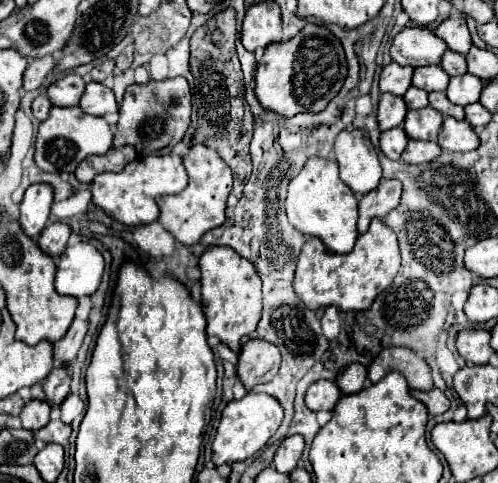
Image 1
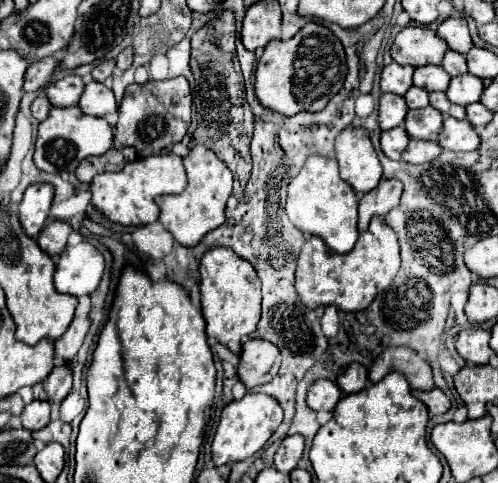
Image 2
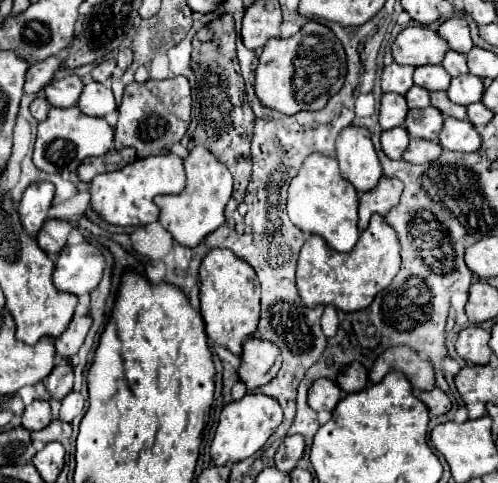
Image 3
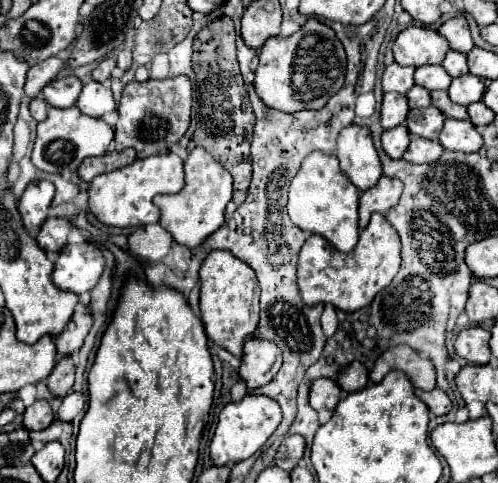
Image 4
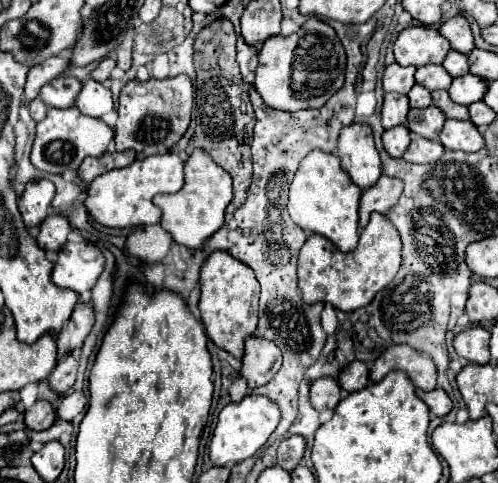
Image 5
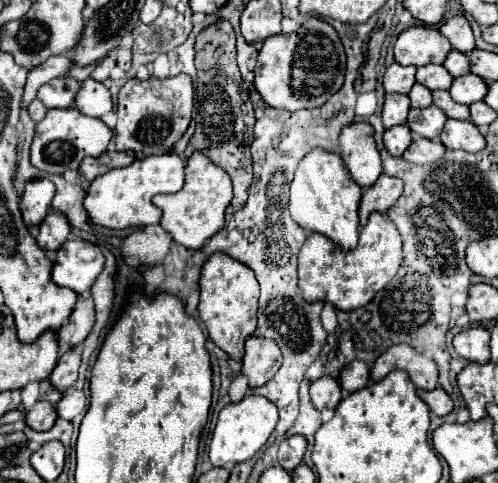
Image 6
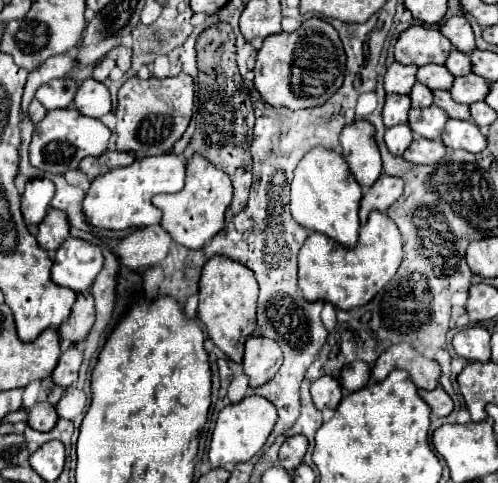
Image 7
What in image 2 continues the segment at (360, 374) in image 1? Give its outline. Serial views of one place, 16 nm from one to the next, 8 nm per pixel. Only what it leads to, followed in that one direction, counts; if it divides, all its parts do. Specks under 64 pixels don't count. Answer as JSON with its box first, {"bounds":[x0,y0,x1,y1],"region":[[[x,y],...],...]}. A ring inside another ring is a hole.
{"bounds":[336,362,368,394],"region":[[[356,362],[338,374],[336,384],[344,394],[354,394],[354,392],[360,392],[364,388],[366,378],[368,378],[368,370]]]}

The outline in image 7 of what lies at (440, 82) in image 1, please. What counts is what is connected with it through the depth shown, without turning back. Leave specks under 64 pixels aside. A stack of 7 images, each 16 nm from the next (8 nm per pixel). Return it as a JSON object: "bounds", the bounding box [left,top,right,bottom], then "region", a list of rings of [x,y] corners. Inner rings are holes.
{"bounds":[416,64,454,90],"region":[[[428,64],[428,66],[418,68],[416,80],[426,84],[430,90],[450,90],[452,82],[454,82],[454,76],[444,66]]]}

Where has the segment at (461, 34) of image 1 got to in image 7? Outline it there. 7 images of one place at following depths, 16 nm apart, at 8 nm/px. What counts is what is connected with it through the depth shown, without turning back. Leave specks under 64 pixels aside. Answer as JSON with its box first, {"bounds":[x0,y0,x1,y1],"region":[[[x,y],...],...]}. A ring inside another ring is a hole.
{"bounds":[440,16,474,54],"region":[[[452,16],[442,28],[440,32],[452,42],[452,46],[460,52],[470,54],[474,50],[474,34],[470,28],[470,22],[464,16]]]}

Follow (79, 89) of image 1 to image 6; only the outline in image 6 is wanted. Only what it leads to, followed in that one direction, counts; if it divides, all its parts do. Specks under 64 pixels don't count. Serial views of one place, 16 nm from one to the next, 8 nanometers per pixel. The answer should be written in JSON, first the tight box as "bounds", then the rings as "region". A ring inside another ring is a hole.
{"bounds":[38,76,80,108],"region":[[[64,76],[44,84],[38,92],[38,100],[44,100],[48,108],[70,108],[74,104],[78,90],[80,90],[80,82],[76,78]]]}

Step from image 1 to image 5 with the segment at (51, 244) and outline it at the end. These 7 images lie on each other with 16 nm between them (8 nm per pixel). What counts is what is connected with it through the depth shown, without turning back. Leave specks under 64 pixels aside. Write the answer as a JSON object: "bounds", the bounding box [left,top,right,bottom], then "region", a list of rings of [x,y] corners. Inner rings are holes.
{"bounds":[38,216,72,252],"region":[[[48,216],[38,234],[38,246],[48,252],[58,252],[66,244],[66,236],[72,230],[70,222],[64,216]]]}

